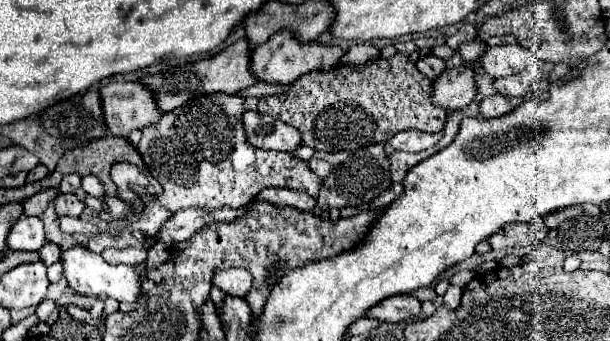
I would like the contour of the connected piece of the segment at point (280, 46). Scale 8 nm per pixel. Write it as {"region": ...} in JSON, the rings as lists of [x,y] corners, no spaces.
{"region":[[[276,32],[274,36],[270,36],[266,44],[260,44],[260,48],[252,50],[252,72],[262,82],[292,84],[294,80],[298,80],[300,76],[312,70],[332,70],[340,62],[342,54],[344,50],[340,46],[320,44],[320,42],[302,42],[302,40],[296,42],[292,32]]]}

